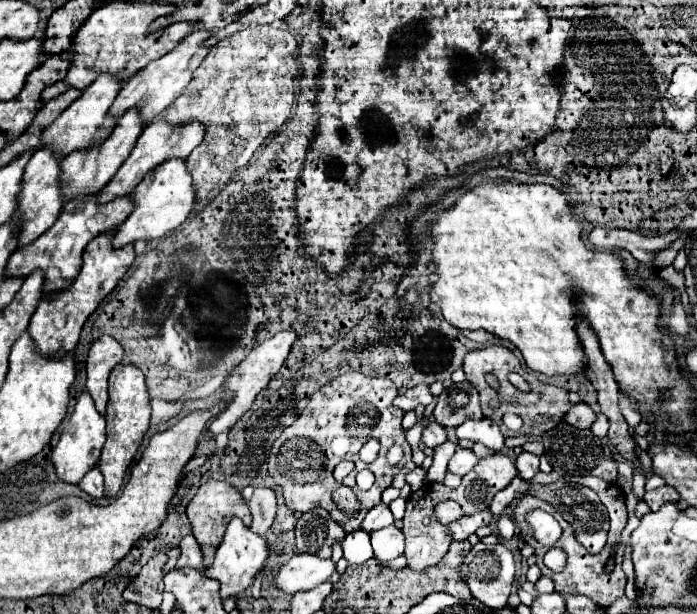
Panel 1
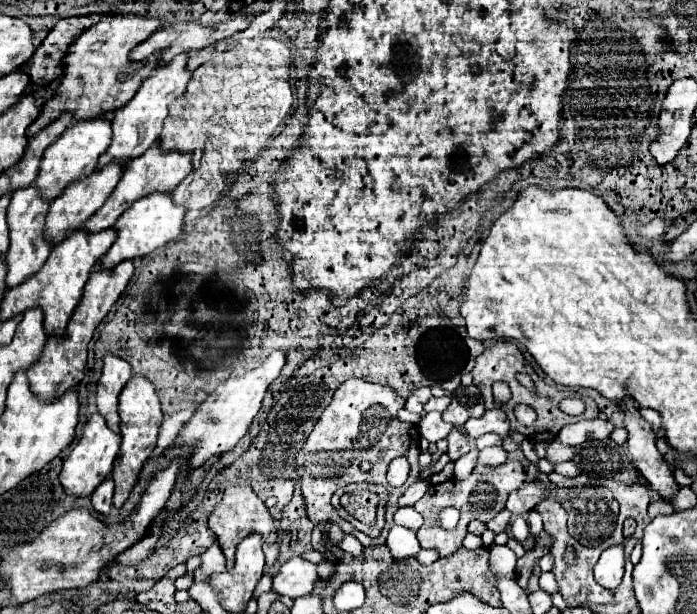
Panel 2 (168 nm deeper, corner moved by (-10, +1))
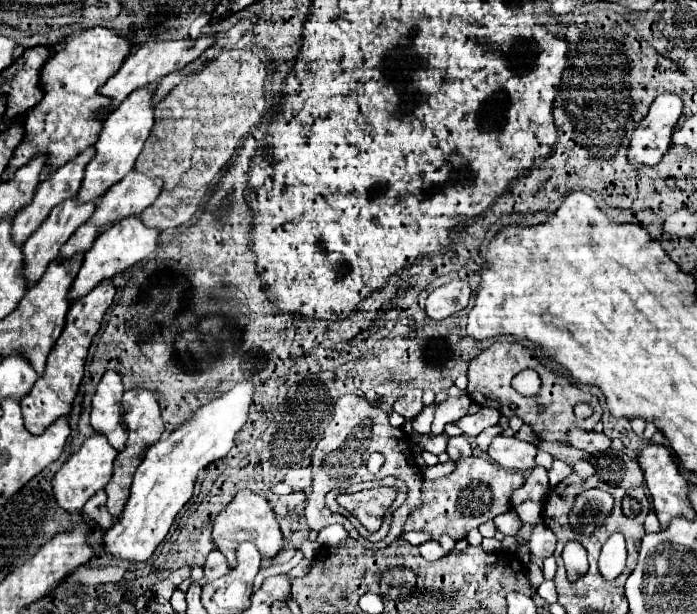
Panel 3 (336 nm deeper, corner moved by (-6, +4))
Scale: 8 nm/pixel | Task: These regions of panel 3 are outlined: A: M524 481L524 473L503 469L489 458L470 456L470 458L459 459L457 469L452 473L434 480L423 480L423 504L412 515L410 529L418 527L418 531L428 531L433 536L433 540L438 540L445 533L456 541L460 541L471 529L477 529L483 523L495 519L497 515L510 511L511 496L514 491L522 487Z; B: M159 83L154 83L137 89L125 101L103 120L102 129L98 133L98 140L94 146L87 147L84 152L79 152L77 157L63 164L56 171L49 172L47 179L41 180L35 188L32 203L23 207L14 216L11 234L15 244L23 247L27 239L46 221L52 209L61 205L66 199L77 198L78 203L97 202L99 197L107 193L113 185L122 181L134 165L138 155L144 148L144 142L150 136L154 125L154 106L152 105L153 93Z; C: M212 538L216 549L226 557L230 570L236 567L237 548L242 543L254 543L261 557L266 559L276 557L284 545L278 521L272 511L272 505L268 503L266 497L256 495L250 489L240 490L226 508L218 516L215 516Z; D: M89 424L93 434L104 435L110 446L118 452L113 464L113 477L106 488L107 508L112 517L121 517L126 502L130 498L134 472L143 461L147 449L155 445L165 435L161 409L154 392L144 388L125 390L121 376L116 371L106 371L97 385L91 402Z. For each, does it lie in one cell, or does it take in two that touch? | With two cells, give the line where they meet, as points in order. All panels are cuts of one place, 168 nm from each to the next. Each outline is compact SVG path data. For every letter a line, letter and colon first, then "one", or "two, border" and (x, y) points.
A: one
B: two, border (93, 146), (94, 154), (84, 169), (77, 197)
C: one
D: two, border (125, 390), (121, 402), (122, 420), (127, 432), (127, 439), (120, 453)

